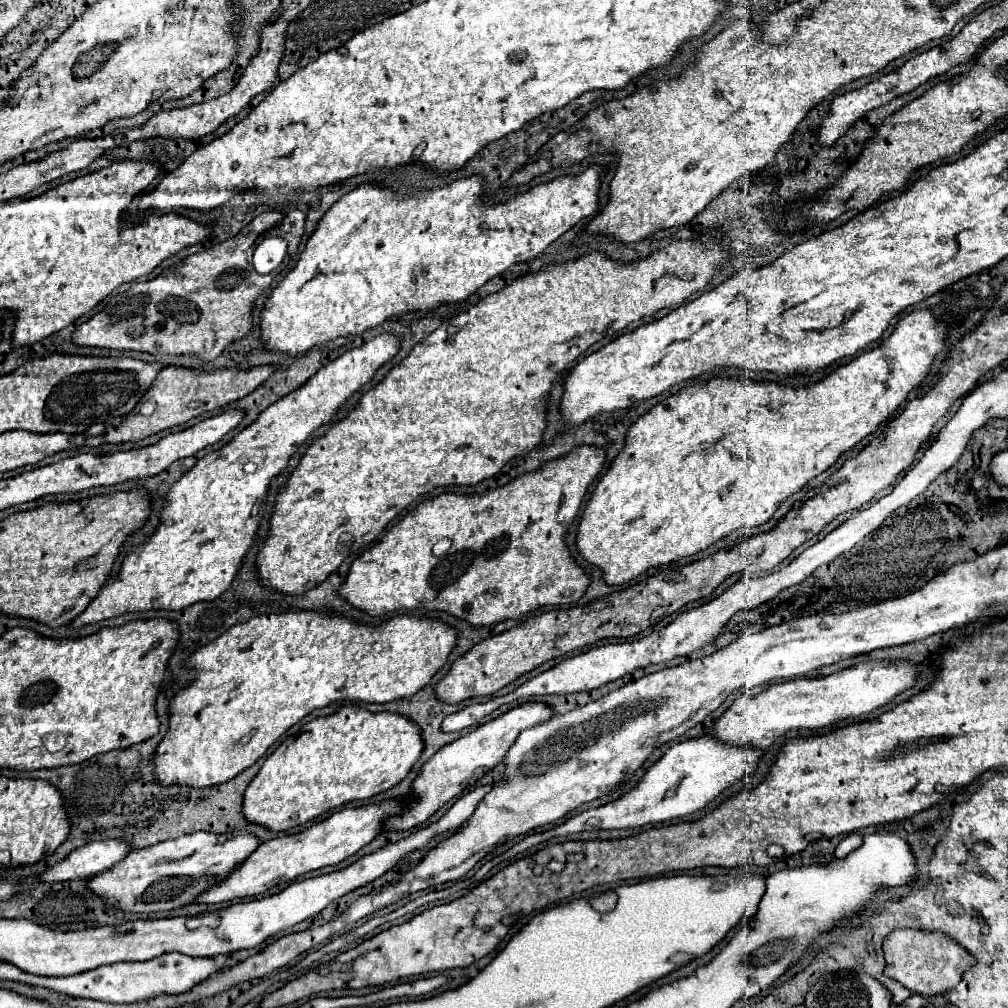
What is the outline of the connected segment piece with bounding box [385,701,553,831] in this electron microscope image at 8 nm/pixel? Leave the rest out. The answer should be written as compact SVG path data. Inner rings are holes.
M529 701L529 703L513 707L511 711L499 715L497 719L491 719L489 723L479 725L475 731L471 731L471 733L459 737L457 741L445 745L441 751L437 751L437 755L433 755L429 759L429 763L423 765L417 779L413 781L413 791L411 791L413 797L409 801L407 811L399 817L389 819L385 825L387 831L389 829L399 829L399 831L411 829L411 827L427 821L439 807L443 807L447 801L451 801L453 797L467 791L489 769L495 769L499 763L503 763L507 751L517 741L517 737L523 729L531 729L535 725L541 725L541 723L549 721L549 717L553 717L553 709L547 703L541 703L541 701L531 703Z

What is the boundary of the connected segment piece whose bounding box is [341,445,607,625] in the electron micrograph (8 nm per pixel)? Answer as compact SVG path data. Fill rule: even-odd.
M577 445L573 447L567 455L563 457L557 457L557 459L551 459L547 463L543 463L537 471L531 471L531 473L523 473L519 477L515 477L513 481L509 481L507 485L503 487L497 487L497 489L489 489L481 495L473 493L473 495L461 495L461 493L441 493L433 499L425 499L421 501L415 509L413 509L413 517L403 517L395 527L391 527L383 539L377 541L377 545L373 545L371 549L363 551L353 563L351 563L351 569L349 569L349 575L345 579L345 585L341 587L341 595L355 607L359 609L365 609L369 611L371 615L383 615L383 613L389 613L389 611L397 611L397 609L415 609L415 607L421 607L421 609L441 609L441 611L449 611L457 617L463 617L467 619L471 625L491 625L491 623L499 623L503 619L515 619L531 609L537 609L537 607L545 607L545 605L569 605L569 603L575 603L583 597L583 593L587 591L589 583L591 583L591 577L589 577L589 571L585 571L573 557L571 557L571 551L565 543L565 533L569 529L569 525L575 521L579 509L581 509L581 503L583 503L583 497L591 485L591 481L599 475L603 463L605 463L605 451L607 447L595 447L595 445Z

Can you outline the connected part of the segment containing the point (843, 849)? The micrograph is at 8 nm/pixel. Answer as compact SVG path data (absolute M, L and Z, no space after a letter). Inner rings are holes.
M851 833L851 835L847 835L847 837L837 845L835 857L837 857L837 859L843 859L843 857L847 857L851 851L855 851L859 845L861 845L861 835L859 835L859 833Z

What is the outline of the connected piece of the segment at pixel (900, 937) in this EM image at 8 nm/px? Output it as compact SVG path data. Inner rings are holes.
M897 929L883 941L883 953L885 953L885 975L903 987L907 987L911 993L919 993L923 997L933 995L945 995L951 991L963 977L967 969L973 967L973 957L955 941L945 937L943 933L925 933L917 929Z

